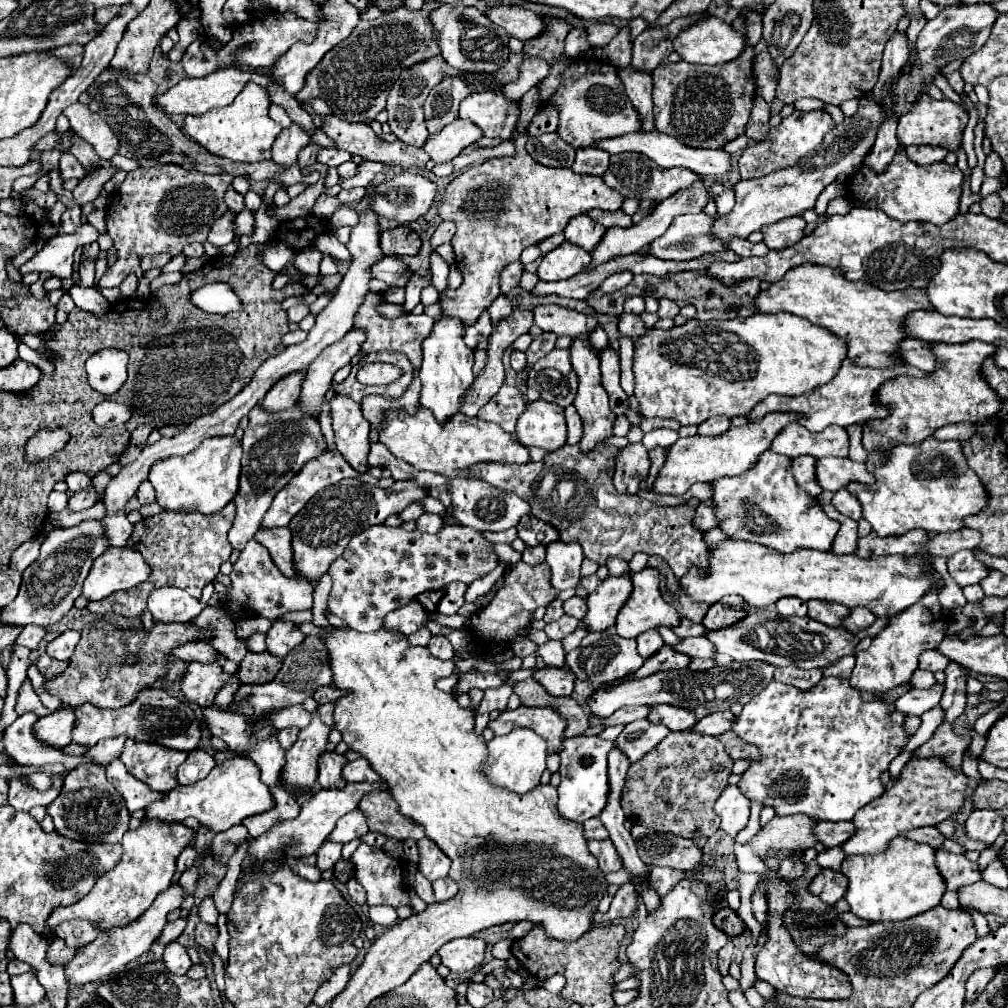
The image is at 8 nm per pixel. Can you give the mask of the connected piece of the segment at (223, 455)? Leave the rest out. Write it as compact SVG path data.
M220 436L204 440L196 450L192 450L186 456L172 456L156 462L148 472L148 480L152 482L156 492L156 502L164 510L172 512L216 514L238 492L240 458L242 458L240 442L234 436Z

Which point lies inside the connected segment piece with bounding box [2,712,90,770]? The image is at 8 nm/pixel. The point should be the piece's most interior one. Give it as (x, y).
(19, 742)

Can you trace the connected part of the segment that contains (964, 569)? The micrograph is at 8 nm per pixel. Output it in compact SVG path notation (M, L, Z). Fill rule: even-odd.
M960 550L948 558L948 572L954 582L964 588L968 584L978 584L988 574L988 568L978 562L970 550Z

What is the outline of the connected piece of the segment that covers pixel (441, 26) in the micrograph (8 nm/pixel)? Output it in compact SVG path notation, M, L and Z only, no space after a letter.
M460 2L440 4L436 10L430 12L430 22L434 26L434 36L442 50L442 58L452 68L464 72L494 72L506 62L510 54L506 30L500 30L500 26L490 22L474 6L464 6Z

